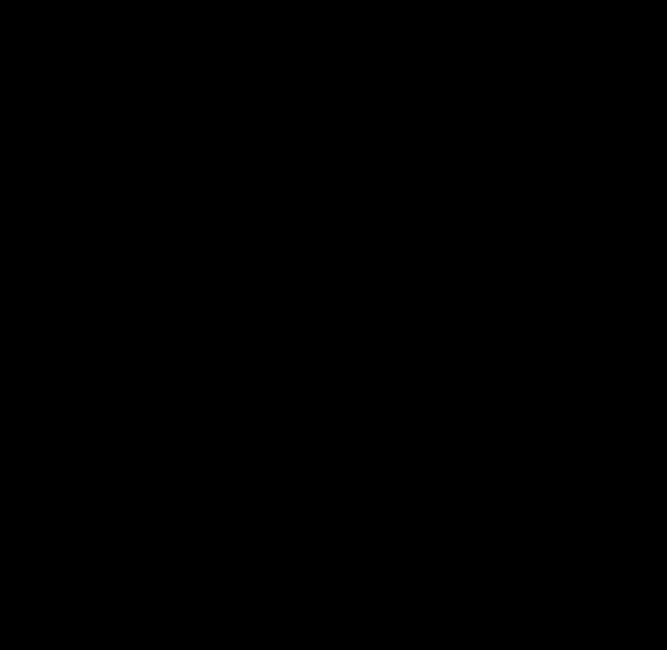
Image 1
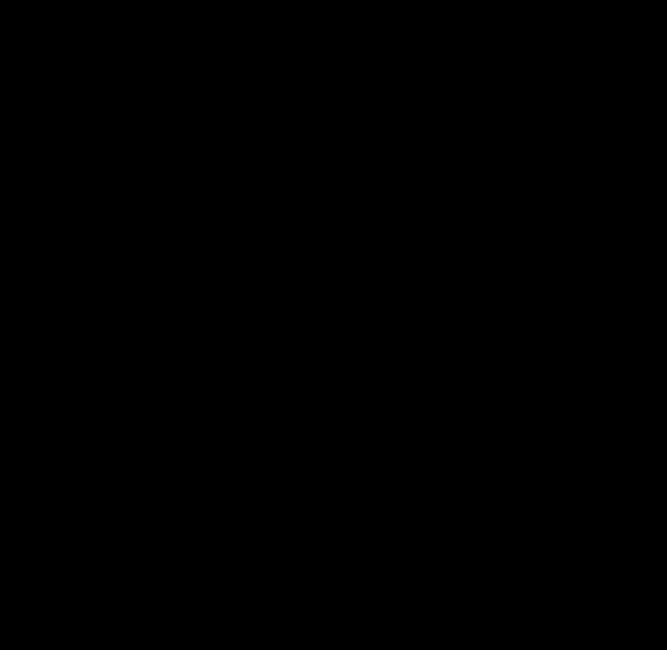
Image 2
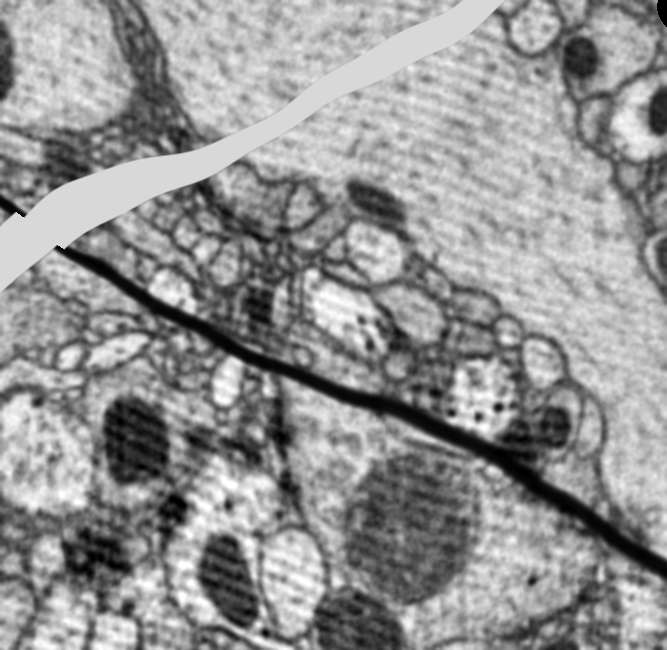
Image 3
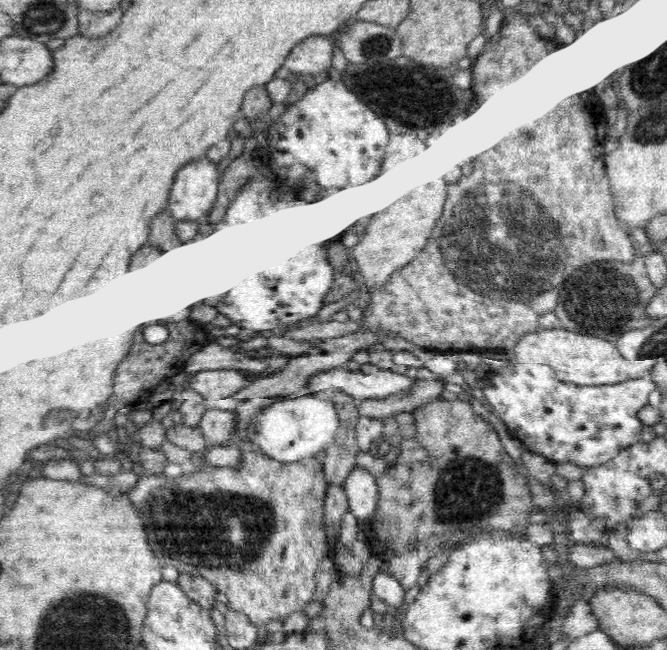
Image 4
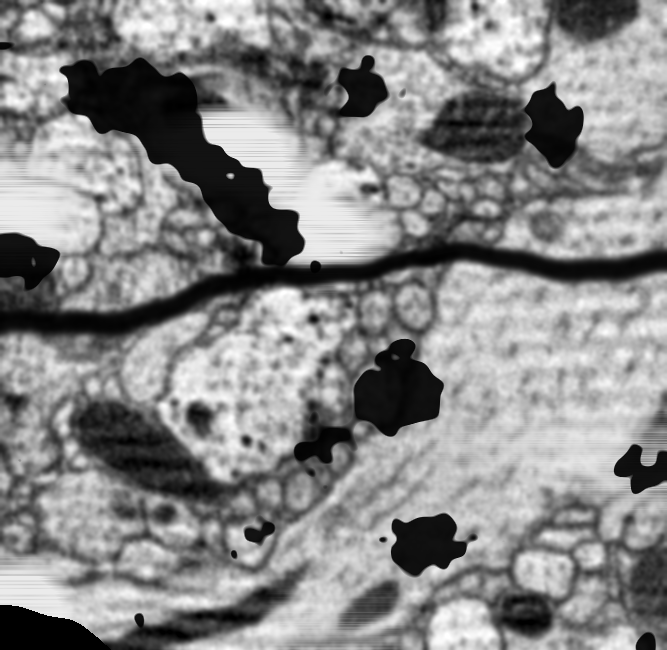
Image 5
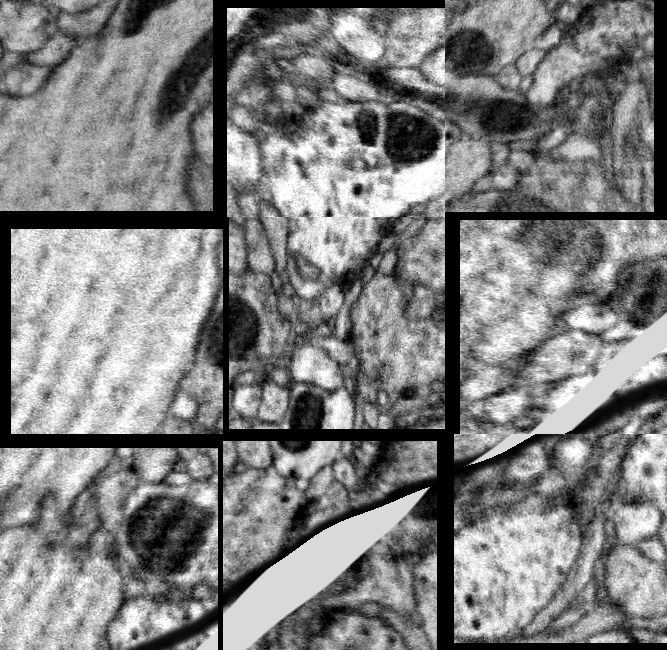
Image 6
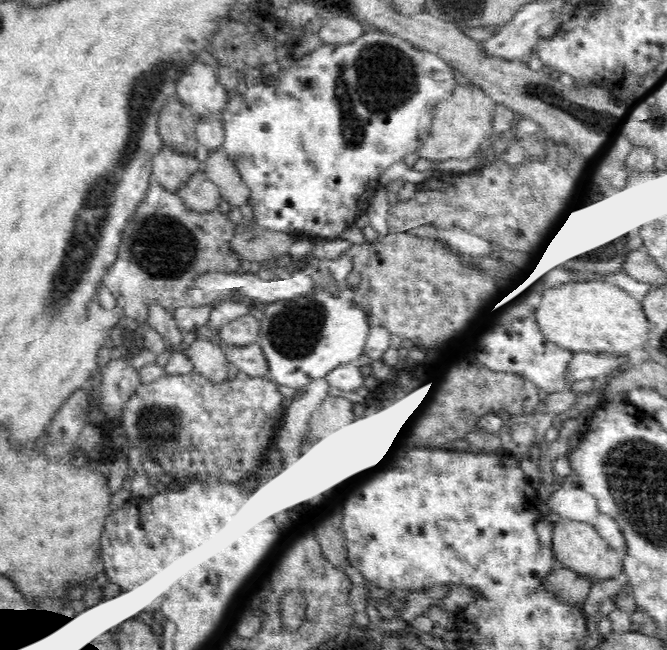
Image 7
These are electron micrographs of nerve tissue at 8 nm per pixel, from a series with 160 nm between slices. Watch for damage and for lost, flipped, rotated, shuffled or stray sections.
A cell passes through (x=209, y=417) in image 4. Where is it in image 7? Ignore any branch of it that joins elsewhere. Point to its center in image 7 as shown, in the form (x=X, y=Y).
(x=250, y=359)

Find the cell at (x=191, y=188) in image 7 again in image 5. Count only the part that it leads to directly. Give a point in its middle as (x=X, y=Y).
(x=375, y=309)

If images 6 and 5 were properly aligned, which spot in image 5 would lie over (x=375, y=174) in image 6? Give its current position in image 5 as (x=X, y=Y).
(x=237, y=384)

